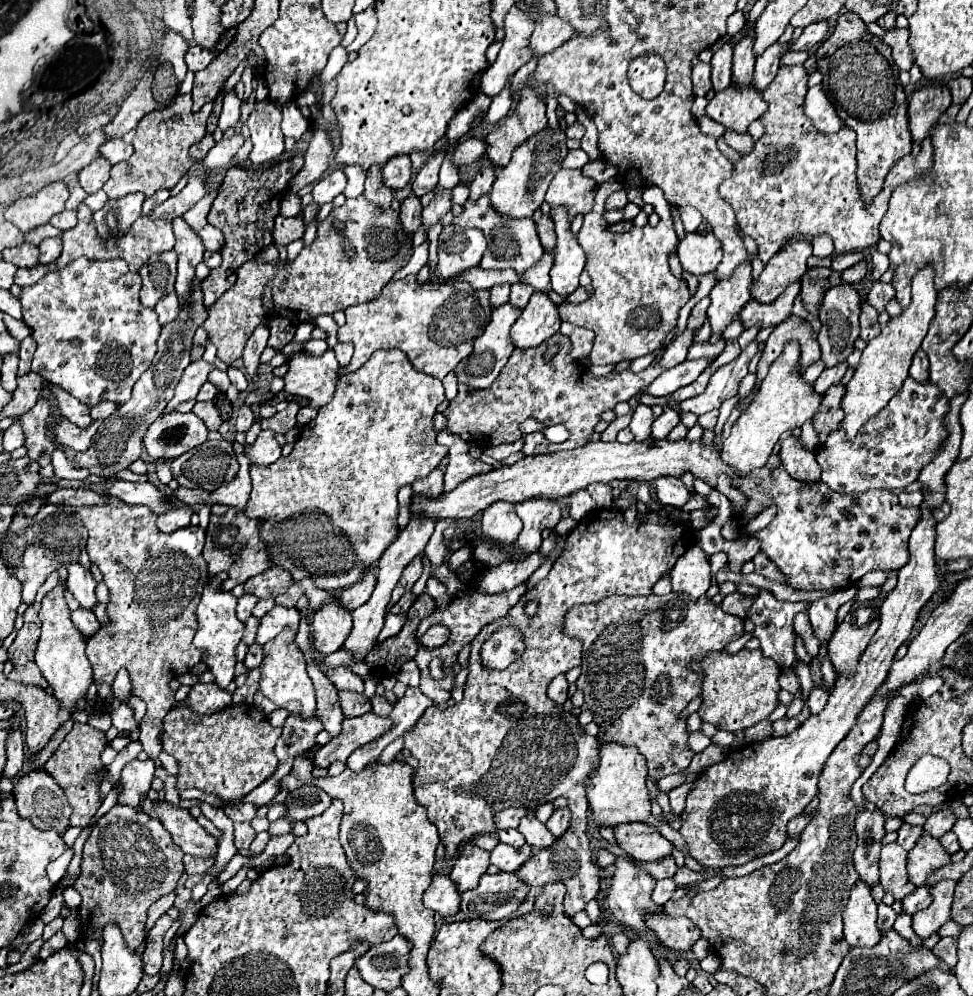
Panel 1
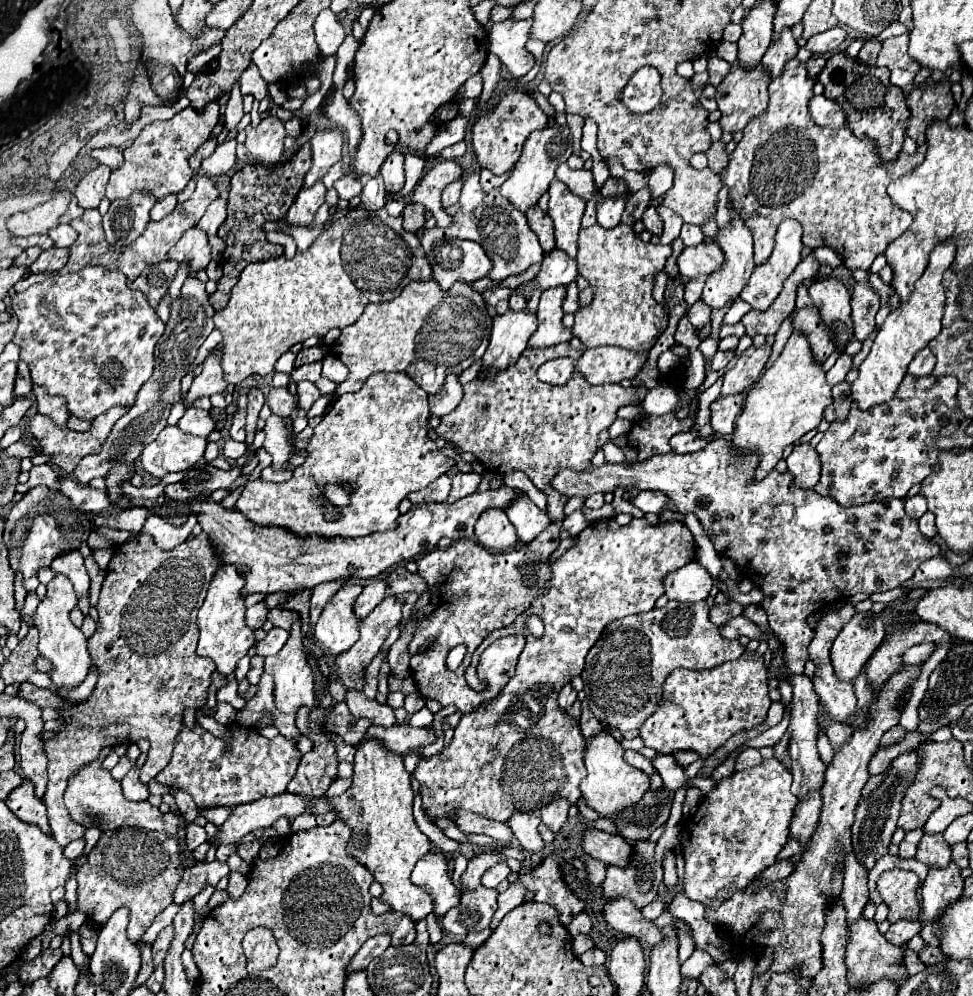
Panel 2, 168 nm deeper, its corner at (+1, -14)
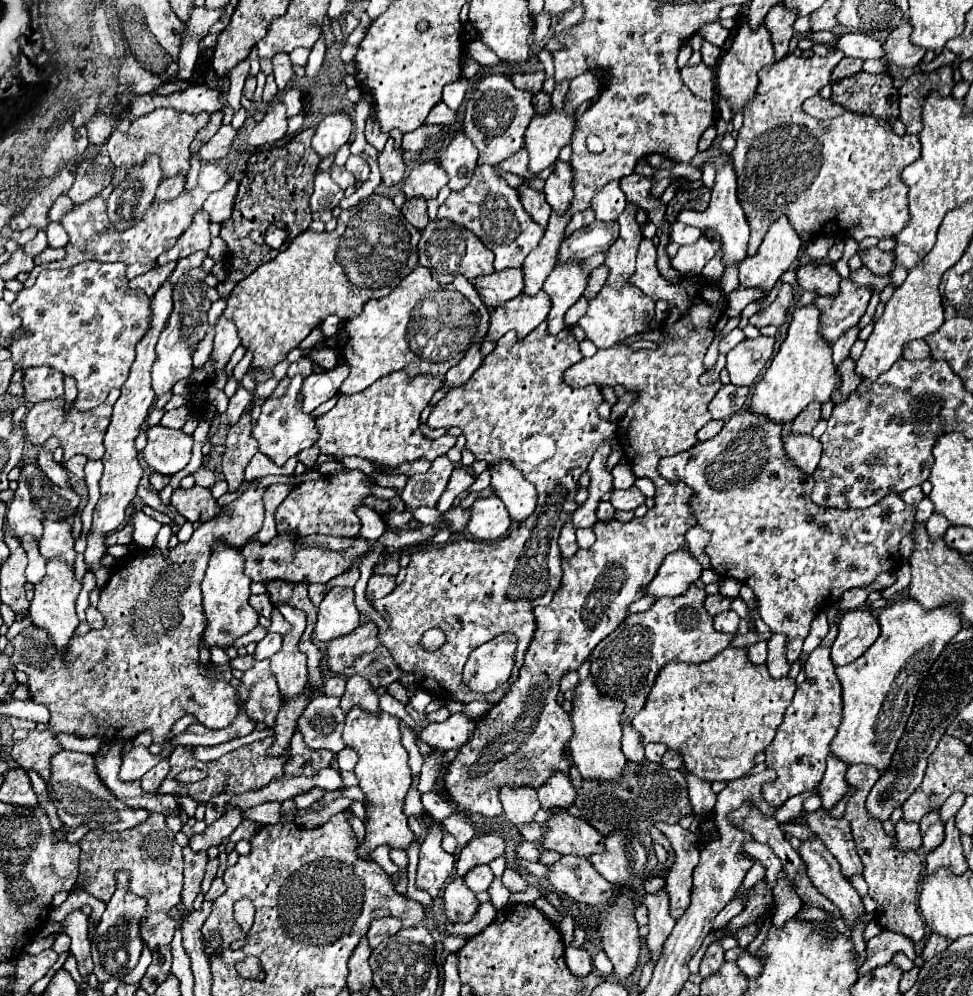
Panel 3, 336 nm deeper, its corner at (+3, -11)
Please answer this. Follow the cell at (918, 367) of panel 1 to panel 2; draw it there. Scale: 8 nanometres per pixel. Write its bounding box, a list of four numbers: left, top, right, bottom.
[909,348,935,378]

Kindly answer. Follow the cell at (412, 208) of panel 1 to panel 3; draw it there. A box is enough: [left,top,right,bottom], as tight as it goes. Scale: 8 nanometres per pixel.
[401,197,429,231]

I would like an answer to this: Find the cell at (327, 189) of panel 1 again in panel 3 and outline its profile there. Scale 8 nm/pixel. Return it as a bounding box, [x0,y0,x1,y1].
[309,171,343,213]

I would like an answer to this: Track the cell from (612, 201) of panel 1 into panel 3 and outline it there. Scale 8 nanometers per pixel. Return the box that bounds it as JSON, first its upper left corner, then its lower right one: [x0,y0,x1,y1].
[591,179,627,221]

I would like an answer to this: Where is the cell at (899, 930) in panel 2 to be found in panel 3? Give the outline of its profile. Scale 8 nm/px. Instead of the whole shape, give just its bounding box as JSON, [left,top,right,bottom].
[859,931,917,975]

